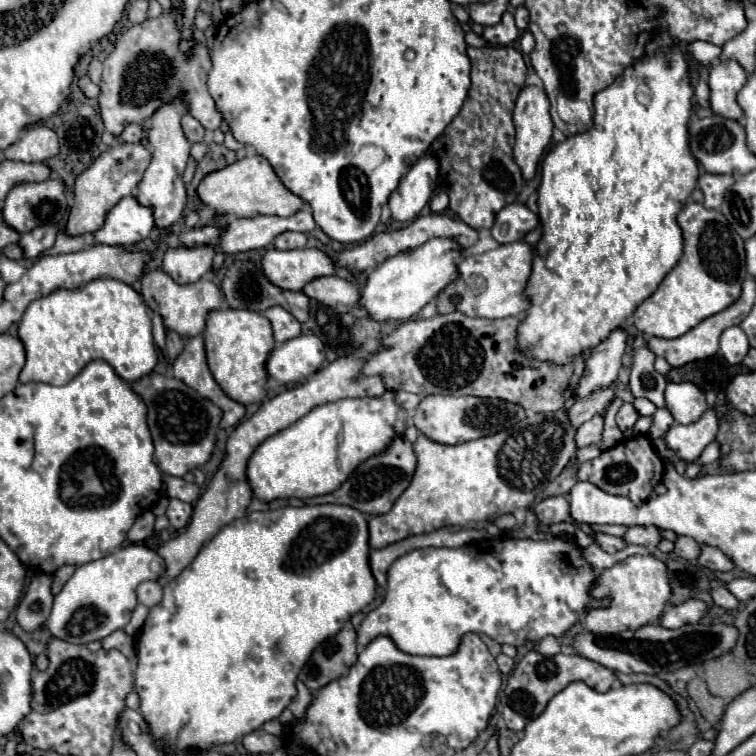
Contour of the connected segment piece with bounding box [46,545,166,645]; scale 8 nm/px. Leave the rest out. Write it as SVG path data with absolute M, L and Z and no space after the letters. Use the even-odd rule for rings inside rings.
M128 545L108 557L80 565L54 597L54 607L46 619L46 627L54 637L68 643L88 645L90 641L102 641L116 629L128 625L136 607L136 587L142 581L160 579L164 571L164 559L144 545Z

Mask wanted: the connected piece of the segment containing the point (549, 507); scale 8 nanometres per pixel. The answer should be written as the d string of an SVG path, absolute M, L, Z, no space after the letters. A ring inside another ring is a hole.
M548 497L534 507L540 523L572 522L570 516L570 503L566 497Z

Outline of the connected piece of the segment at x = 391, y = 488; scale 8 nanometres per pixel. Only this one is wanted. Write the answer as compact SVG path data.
M404 437L392 439L392 443L382 451L380 455L372 455L366 461L362 461L348 481L344 481L336 491L320 497L312 497L306 501L306 505L316 505L316 503L340 503L340 505L350 505L362 513L368 515L382 515L388 513L394 501L400 497L400 493L408 487L412 473L416 469L416 457L412 451L412 443L406 441Z

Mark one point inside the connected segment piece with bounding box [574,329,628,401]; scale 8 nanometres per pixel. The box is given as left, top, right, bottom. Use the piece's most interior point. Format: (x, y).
(601, 370)

